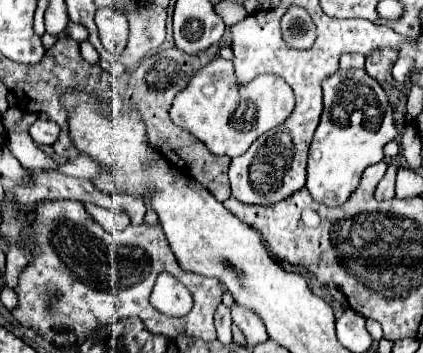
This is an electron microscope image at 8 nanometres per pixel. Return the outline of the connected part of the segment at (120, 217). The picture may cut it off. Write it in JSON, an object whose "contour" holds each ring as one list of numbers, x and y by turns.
{"contour":[[83,204,83,206,85,206,85,210,87,210,87,214,89,214,103,230,107,230,109,234,119,232,119,230,123,230,123,228,129,226,129,216,127,216,123,210,111,212,111,210,99,208,99,206,95,206,95,204]]}

